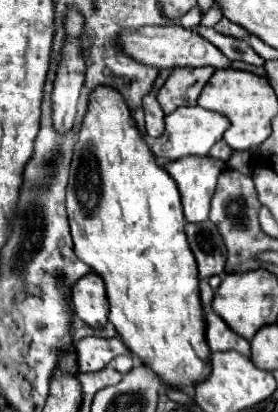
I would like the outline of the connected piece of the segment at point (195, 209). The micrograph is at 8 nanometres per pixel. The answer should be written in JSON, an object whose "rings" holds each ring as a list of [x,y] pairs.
{"rings":[[[188,155],[184,159],[170,161],[164,169],[172,175],[178,185],[186,221],[206,221],[216,179],[220,171],[226,169],[226,163],[222,159],[212,159],[210,155]]]}

